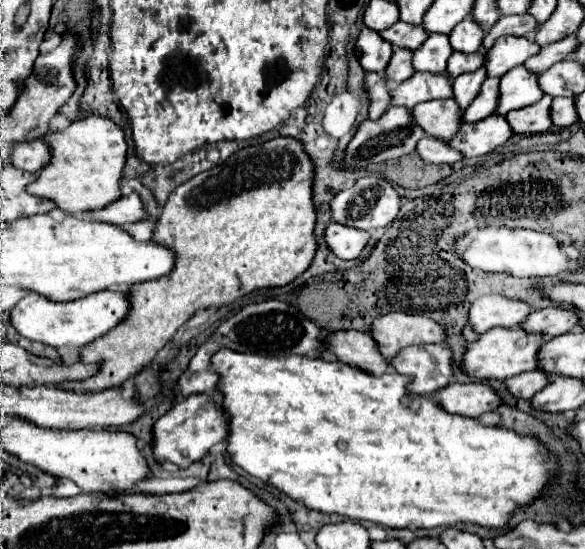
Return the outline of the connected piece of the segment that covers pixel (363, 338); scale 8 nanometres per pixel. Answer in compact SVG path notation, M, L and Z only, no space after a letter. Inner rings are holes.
M336 331L326 337L326 347L338 357L338 361L362 369L366 373L384 375L386 369L390 369L390 363L382 357L370 333Z

